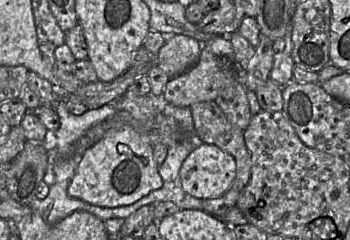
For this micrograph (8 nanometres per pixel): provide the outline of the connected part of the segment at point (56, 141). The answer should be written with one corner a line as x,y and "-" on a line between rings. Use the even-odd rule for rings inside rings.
58,101
54,110
60,119
60,126
55,131
49,131
49,137
42,144
47,152
59,150
62,153
70,151
82,135
93,125
113,117
118,110
112,104
106,104
97,109
88,109
82,115
71,114
64,101

